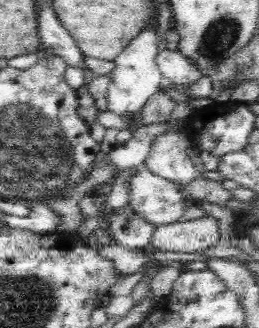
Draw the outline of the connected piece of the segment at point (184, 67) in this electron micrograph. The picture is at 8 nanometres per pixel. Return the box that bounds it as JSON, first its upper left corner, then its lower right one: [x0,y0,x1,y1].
[155,48,203,88]

